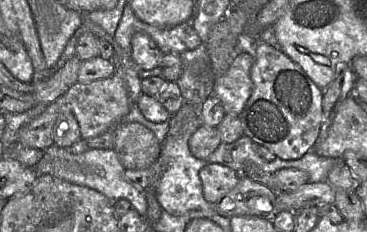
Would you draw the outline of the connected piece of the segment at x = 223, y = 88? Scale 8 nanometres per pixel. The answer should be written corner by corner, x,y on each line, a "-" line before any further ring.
240,52
213,86
213,96
220,99
225,113
240,116
250,98
253,82
250,72
254,63
252,52

